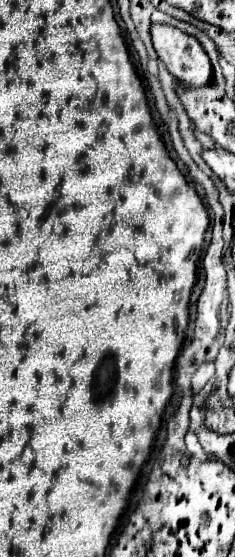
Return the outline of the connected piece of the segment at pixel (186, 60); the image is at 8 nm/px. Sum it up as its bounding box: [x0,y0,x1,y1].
[152,24,212,88]

